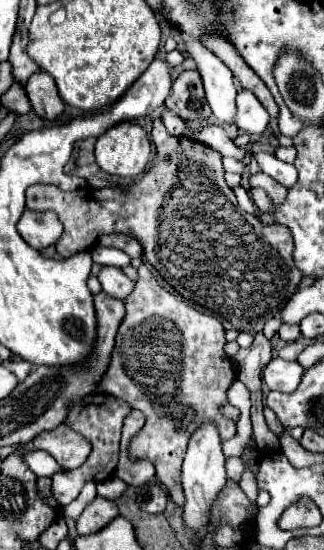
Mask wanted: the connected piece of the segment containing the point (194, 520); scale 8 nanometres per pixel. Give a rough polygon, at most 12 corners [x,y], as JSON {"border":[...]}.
{"border":[[215,424],[189,440],[181,482],[183,522],[207,528],[211,506],[227,484]]}

